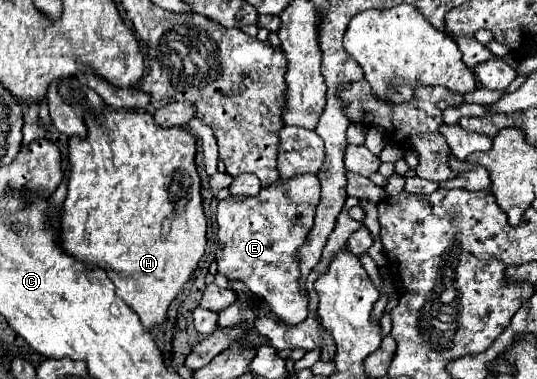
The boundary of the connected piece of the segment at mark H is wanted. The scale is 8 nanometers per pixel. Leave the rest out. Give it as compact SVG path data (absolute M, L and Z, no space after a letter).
M109 108L105 116L97 118L85 118L85 124L89 128L87 138L77 138L73 136L69 140L69 184L67 184L67 198L63 202L63 214L61 214L61 230L59 230L59 248L67 250L69 256L81 256L81 262L93 264L97 268L103 268L107 276L113 280L117 288L117 296L127 302L127 306L137 312L139 320L143 322L145 330L151 330L165 322L167 318L167 308L169 304L177 298L177 294L183 290L183 286L191 280L193 270L197 268L199 260L205 254L207 246L207 218L203 212L203 202L201 202L201 180L195 168L195 136L189 130L181 128L161 128L155 124L153 114L145 110L115 110Z

